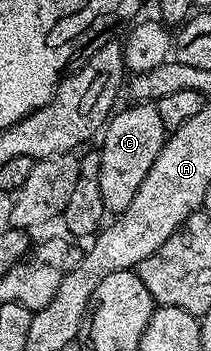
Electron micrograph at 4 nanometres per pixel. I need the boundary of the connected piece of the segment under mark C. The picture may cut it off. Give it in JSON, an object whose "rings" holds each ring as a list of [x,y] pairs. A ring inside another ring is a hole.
{"rings":[[[133,103],[130,106],[130,109],[118,108],[110,116],[100,138],[102,141],[99,146],[99,191],[103,194],[106,210],[113,215],[127,211],[127,207],[131,207],[131,199],[135,199],[139,183],[147,179],[147,171],[151,171],[151,163],[155,163],[159,151],[165,146],[167,136],[163,119],[159,119],[156,104]]]}

